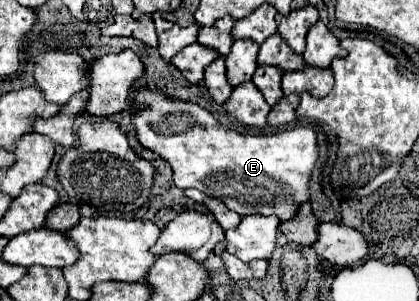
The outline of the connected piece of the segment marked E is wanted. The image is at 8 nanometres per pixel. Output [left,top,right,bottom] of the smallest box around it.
[133,88,319,220]

